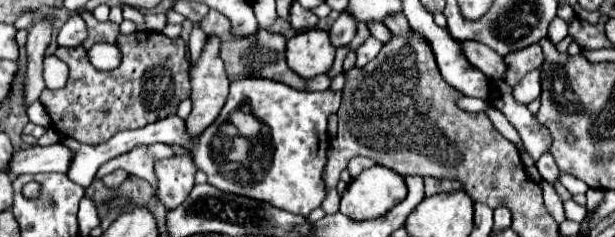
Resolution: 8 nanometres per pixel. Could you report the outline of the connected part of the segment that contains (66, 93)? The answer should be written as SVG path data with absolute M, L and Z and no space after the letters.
M135 32L135 34L121 34L117 40L117 46L123 54L121 66L111 72L95 70L89 64L87 50L83 46L75 48L57 48L55 56L63 60L69 66L69 80L65 88L61 90L43 90L41 102L45 104L51 122L57 130L61 130L65 136L75 138L83 144L99 144L109 140L119 130L135 130L143 128L145 124L157 122L159 118L167 118L175 114L181 100L185 100L191 94L189 86L189 60L187 60L187 48L183 38L167 38L159 32Z

